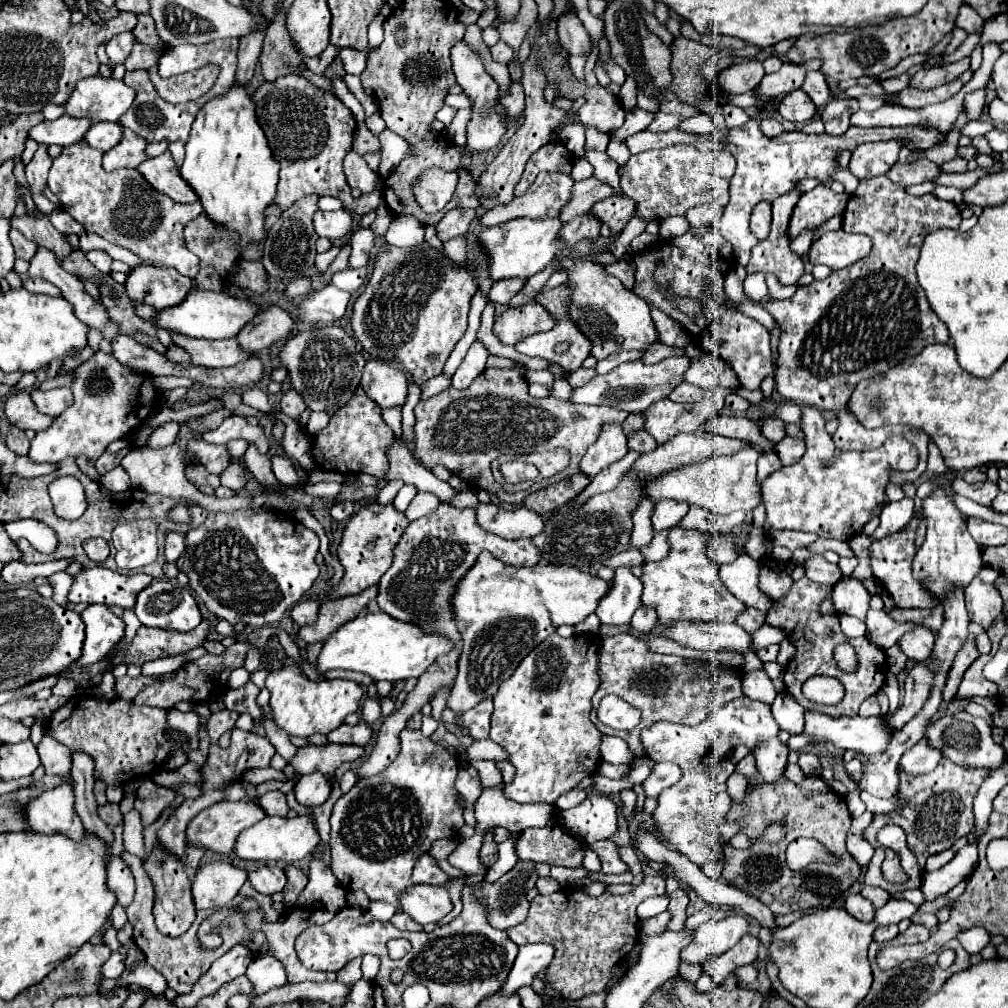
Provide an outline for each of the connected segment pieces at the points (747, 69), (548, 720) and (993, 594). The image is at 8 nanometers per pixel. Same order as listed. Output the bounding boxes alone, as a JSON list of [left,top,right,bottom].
[[718,59,764,95],[490,633,604,805],[966,577,1004,631]]

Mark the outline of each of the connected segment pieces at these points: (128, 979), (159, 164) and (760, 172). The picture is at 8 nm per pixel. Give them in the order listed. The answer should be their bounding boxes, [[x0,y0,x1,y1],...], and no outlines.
[[102,960,168,995],[136,151,198,203],[720,119,944,265]]

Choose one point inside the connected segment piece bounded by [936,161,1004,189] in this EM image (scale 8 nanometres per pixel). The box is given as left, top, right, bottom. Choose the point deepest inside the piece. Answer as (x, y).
(965, 180)

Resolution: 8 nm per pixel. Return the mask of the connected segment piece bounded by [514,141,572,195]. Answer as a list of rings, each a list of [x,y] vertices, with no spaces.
[[[558,141],[548,143],[548,145],[540,147],[528,159],[524,175],[522,175],[522,179],[518,181],[518,185],[514,189],[514,195],[522,195],[532,185],[532,181],[536,179],[536,175],[540,171],[562,171],[562,173],[572,171],[572,157],[570,157],[564,143],[558,143]]]

